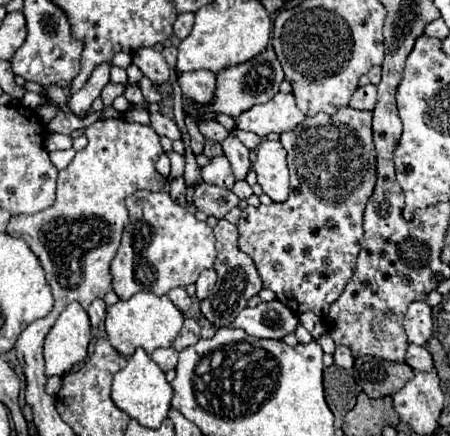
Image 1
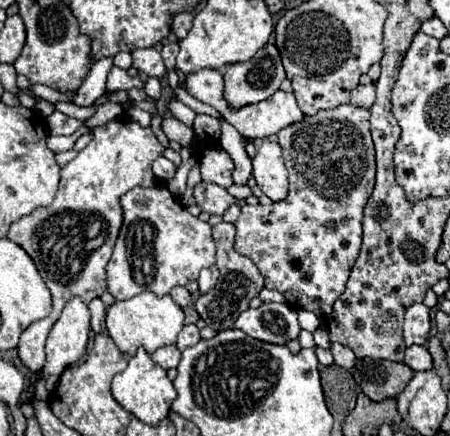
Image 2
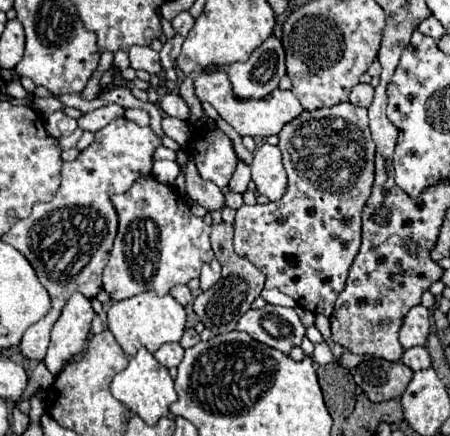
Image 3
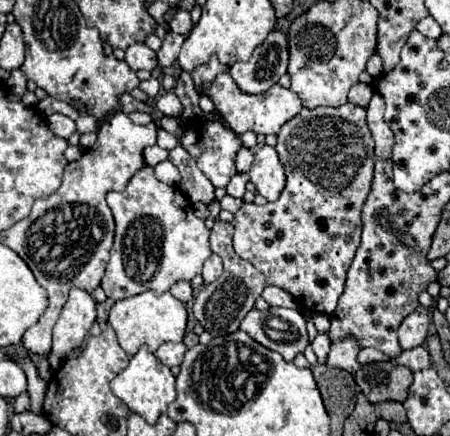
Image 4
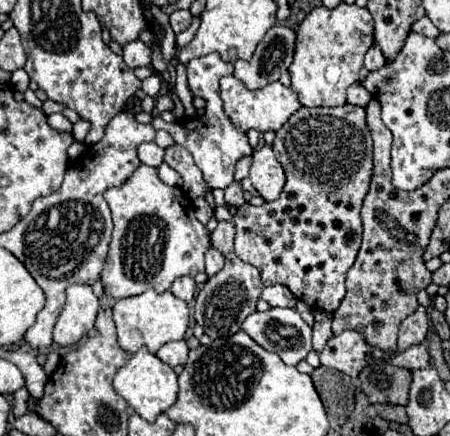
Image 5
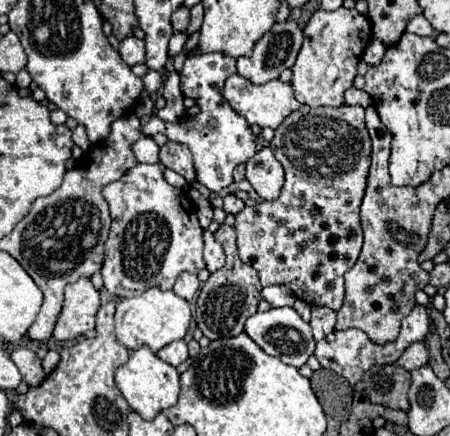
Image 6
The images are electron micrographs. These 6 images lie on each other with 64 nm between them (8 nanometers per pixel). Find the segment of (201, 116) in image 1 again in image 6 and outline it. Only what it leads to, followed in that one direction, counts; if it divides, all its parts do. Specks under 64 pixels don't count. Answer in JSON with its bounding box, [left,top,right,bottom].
[238,20,302,84]

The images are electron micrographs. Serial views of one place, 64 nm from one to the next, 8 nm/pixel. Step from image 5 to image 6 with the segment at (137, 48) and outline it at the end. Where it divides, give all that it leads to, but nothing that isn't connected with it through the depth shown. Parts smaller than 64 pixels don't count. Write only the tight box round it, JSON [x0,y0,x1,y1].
[120,36,146,66]

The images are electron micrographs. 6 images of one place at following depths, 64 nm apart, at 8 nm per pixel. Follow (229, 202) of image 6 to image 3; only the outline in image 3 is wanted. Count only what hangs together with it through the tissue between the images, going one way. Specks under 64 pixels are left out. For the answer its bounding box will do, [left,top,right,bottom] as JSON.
[230,160,250,192]

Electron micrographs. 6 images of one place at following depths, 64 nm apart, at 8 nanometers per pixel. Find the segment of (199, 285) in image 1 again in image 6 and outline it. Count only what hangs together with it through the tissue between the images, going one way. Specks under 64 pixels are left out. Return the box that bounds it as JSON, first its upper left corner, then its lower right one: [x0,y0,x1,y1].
[204,232,226,272]

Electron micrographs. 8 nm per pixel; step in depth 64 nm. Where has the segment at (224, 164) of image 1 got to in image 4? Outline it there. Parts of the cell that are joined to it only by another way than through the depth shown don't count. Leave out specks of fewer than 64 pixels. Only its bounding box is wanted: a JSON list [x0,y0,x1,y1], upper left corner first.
[180,122,242,188]

